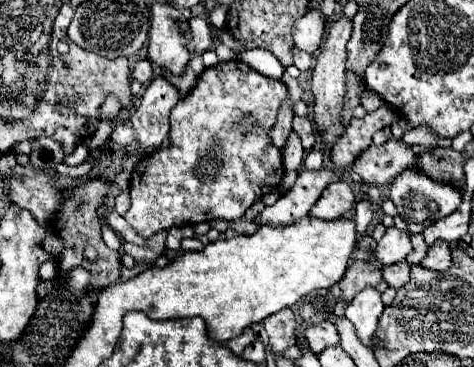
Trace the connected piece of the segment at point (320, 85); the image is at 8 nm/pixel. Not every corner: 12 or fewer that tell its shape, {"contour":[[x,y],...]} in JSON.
{"contour":[[351,20],[329,30],[311,76],[315,126],[335,144],[345,126],[345,44]]}

